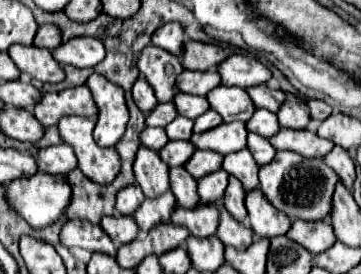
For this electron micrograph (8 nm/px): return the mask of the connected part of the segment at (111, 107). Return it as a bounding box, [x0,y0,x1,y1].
[87,73,129,147]

